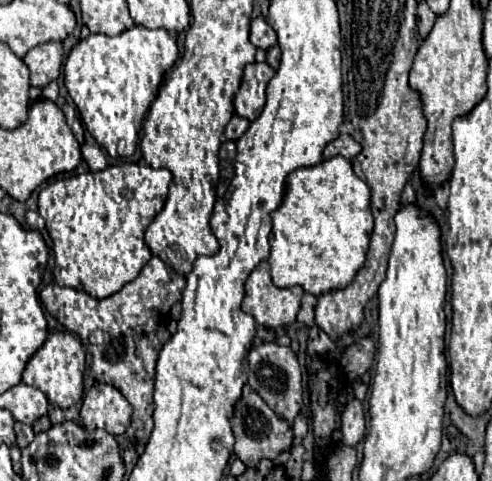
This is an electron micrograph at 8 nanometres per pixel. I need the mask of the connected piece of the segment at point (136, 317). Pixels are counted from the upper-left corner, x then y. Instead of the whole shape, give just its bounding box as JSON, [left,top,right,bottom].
[40,257,186,445]

